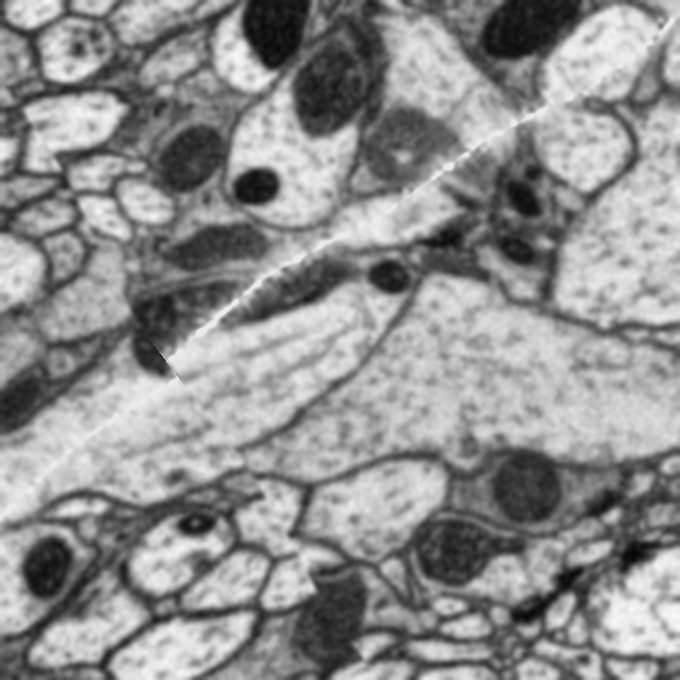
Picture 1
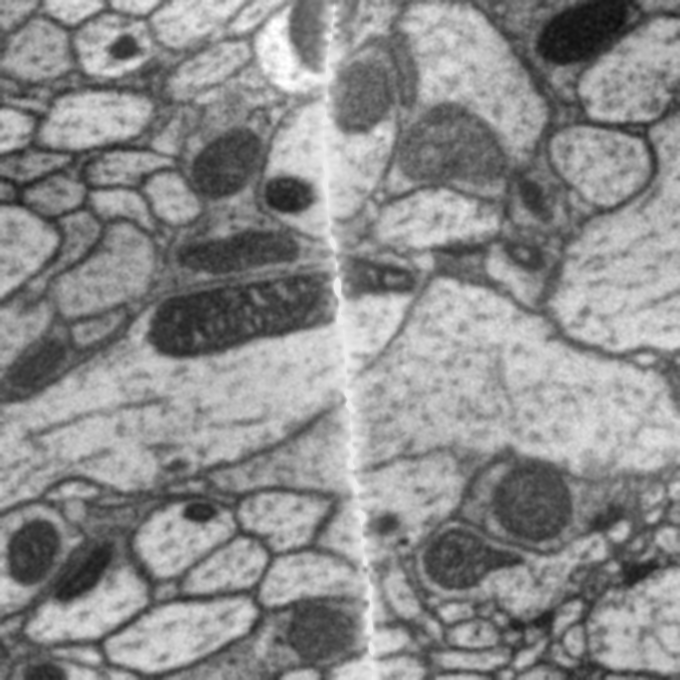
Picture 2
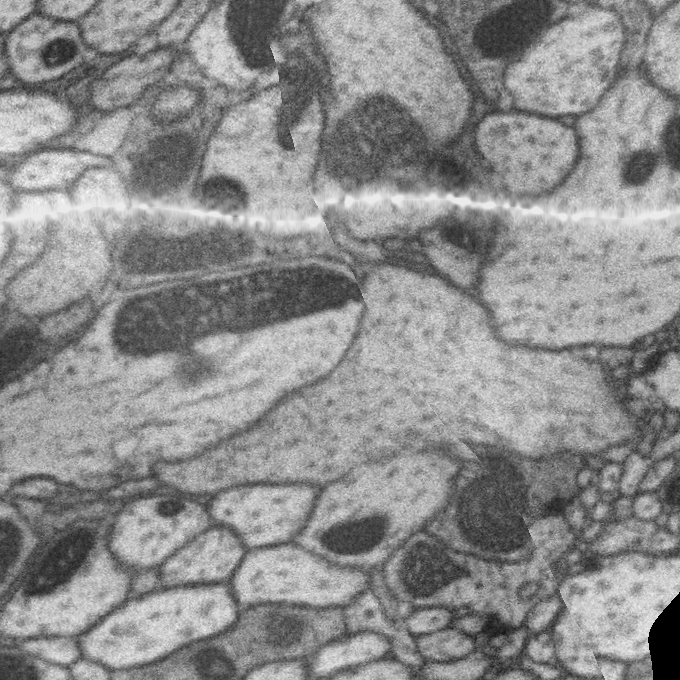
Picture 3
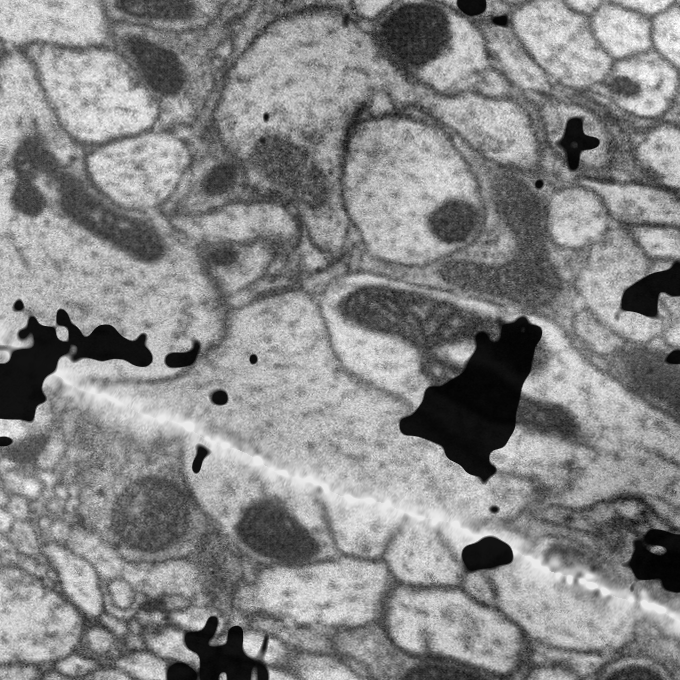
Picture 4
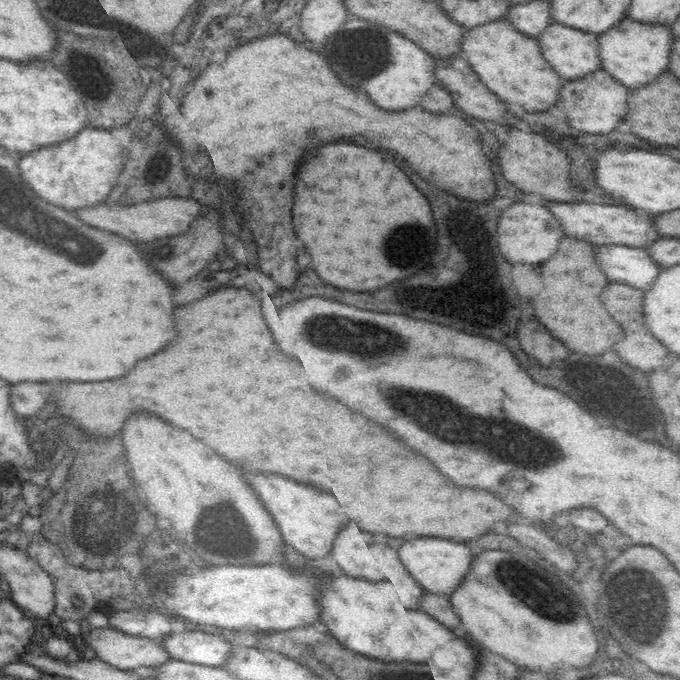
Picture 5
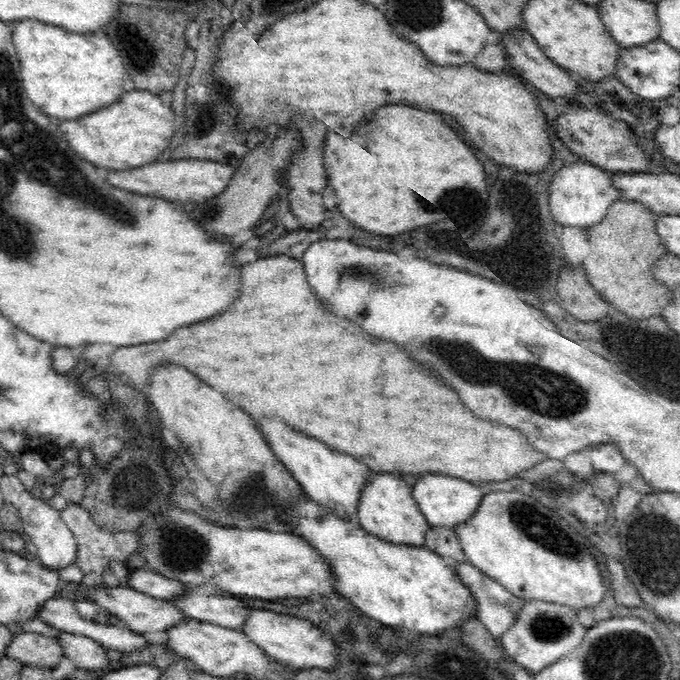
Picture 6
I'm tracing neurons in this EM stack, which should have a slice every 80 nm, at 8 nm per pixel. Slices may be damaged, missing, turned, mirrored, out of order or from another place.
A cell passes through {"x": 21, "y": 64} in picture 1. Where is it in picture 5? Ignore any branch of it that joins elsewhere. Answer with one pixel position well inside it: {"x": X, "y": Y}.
{"x": 660, "y": 113}

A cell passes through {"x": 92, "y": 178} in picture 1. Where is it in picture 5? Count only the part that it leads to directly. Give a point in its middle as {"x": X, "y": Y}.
{"x": 600, "y": 224}

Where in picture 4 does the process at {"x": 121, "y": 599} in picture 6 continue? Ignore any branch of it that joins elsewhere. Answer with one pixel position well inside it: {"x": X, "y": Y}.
{"x": 172, "y": 643}

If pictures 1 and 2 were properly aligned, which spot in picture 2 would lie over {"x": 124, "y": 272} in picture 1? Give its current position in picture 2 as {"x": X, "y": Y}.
{"x": 158, "y": 271}

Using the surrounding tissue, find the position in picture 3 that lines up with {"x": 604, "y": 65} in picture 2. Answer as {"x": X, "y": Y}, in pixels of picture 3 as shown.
{"x": 533, "y": 57}

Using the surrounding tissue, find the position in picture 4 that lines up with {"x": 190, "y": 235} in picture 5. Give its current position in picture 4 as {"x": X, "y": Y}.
{"x": 258, "y": 235}

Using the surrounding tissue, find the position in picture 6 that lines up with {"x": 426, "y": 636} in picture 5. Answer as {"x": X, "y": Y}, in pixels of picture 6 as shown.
{"x": 442, "y": 579}

